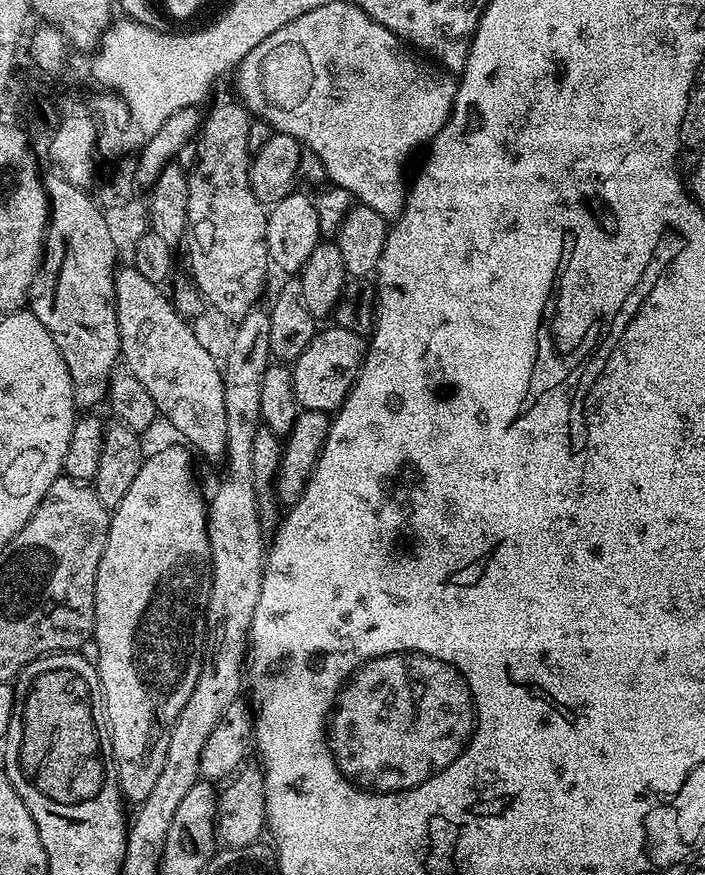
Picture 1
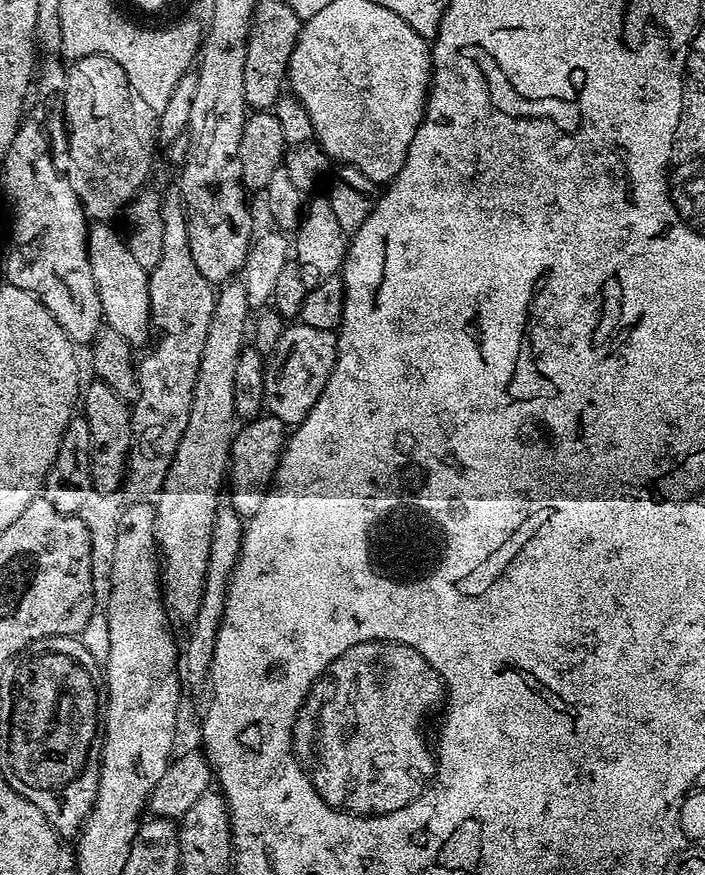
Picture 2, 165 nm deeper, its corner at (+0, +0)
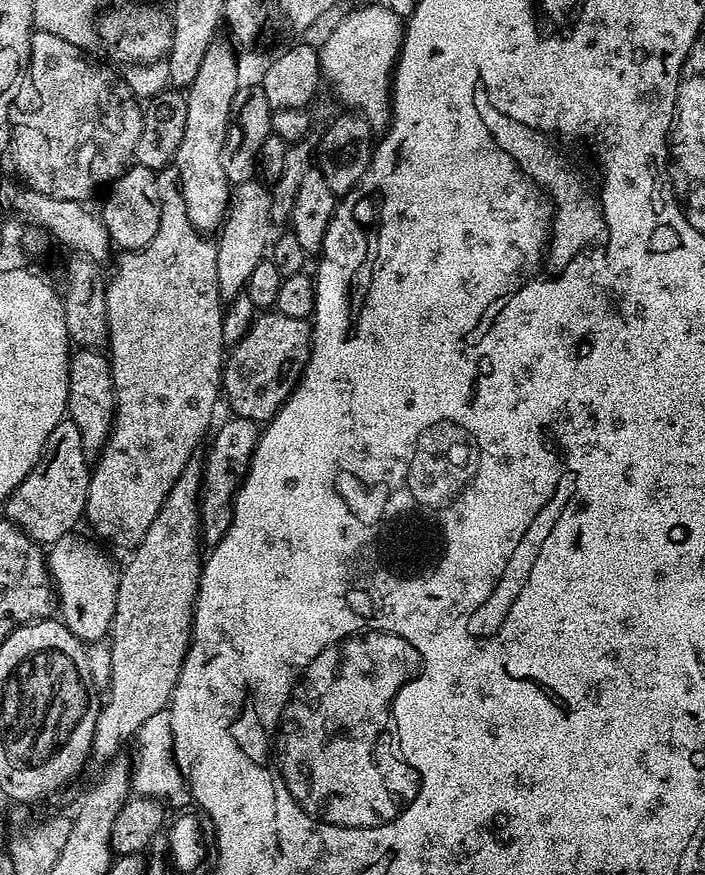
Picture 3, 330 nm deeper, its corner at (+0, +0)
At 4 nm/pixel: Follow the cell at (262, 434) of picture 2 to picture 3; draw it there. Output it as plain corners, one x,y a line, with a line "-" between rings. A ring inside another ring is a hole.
231,418
220,429
215,429
211,437
212,449
208,452
208,460
203,461
204,481
200,484
200,538
205,545
214,546
222,542
226,530
230,530
232,521
231,503
236,495
240,481
248,475
248,464
252,460
252,452
258,439
258,424
254,420

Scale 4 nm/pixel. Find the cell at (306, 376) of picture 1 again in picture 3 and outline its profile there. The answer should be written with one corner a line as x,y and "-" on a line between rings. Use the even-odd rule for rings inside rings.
264,310
252,321
246,334
231,345
224,362
222,392
241,420
267,422
296,389
312,353
312,325
302,318
286,318
275,310

